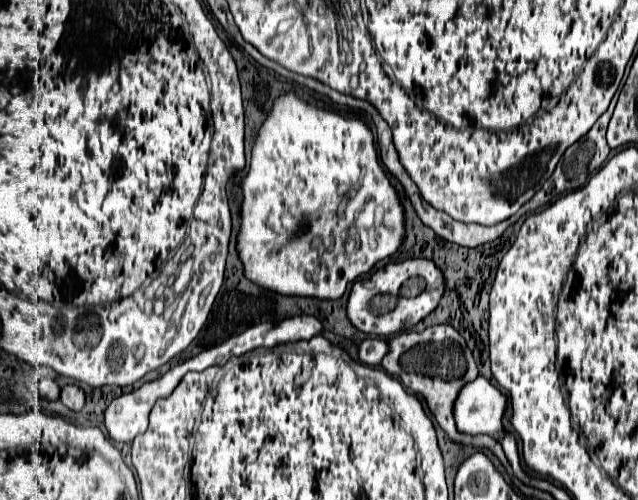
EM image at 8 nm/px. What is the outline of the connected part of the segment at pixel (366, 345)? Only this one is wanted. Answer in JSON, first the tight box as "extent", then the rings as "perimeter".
{"extent":[357,338,387,366],"perimeter":[[[367,338],[367,340],[363,340],[359,344],[357,356],[359,356],[359,362],[369,364],[369,366],[377,366],[381,362],[381,356],[385,356],[385,350],[387,350],[387,342],[385,340]]]}

